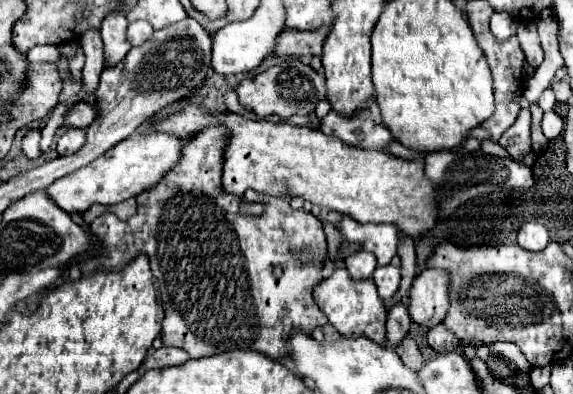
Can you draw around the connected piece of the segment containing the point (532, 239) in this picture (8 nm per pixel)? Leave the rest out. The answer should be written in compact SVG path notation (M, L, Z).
M528 221L518 231L518 245L526 251L542 251L548 245L548 229L538 221Z

